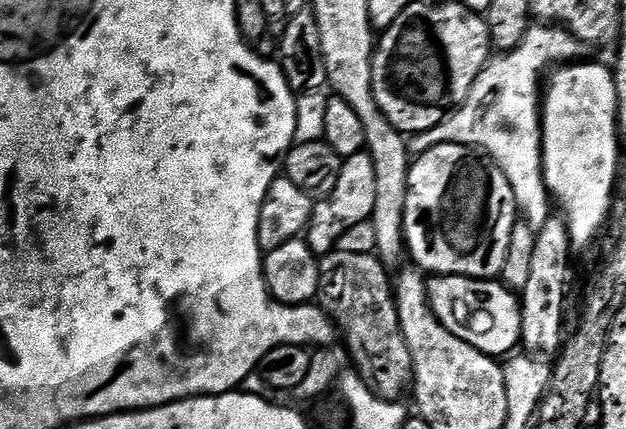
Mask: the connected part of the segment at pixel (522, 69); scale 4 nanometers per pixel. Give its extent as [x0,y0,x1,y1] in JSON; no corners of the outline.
[408,22,588,234]

